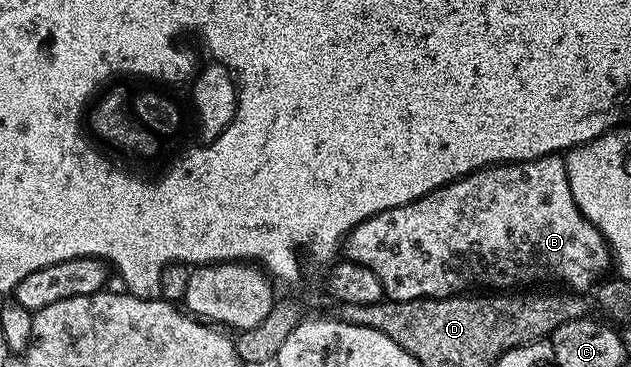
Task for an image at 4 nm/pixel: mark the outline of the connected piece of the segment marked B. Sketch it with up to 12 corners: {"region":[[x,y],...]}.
{"region":[[560,155],[378,213],[342,251],[397,303],[595,288]]}

